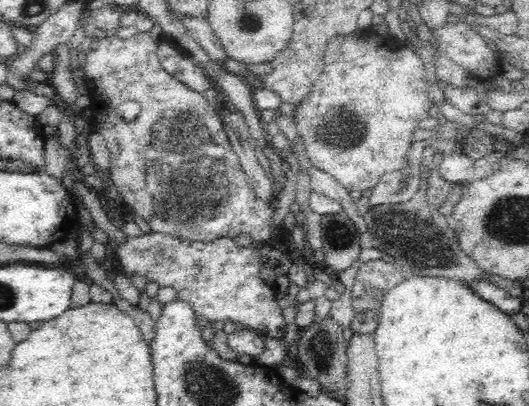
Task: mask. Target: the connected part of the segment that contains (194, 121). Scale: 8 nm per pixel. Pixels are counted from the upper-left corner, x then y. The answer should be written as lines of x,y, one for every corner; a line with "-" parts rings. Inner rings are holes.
141,32
129,39
119,39
113,35
106,38
94,39
91,44
91,49
86,52
85,61
85,77
86,90
92,100
89,110
90,120
97,132
104,137
110,155
110,180
116,186
117,191
122,196
126,204
136,212
137,215
143,217
151,226
153,231
161,231
173,235
174,237
185,239
189,241
203,241
213,242
222,236
229,236
235,238
240,234
249,234
253,236
253,241
257,245
267,244
271,238
271,234
275,232
275,225
273,223
273,213
275,210
275,202
267,203
257,198
254,193
254,188
249,184
248,176
240,165
240,160
237,154
233,151
228,137
227,131
220,120
218,109
214,108
215,101
207,100
203,93
190,90
187,86
177,81
171,74
168,74
161,67
161,62
157,55
158,41
151,38
150,32
-
128,100
135,100
141,104
141,110
138,116
129,122
121,119
115,111
119,104
127,102

